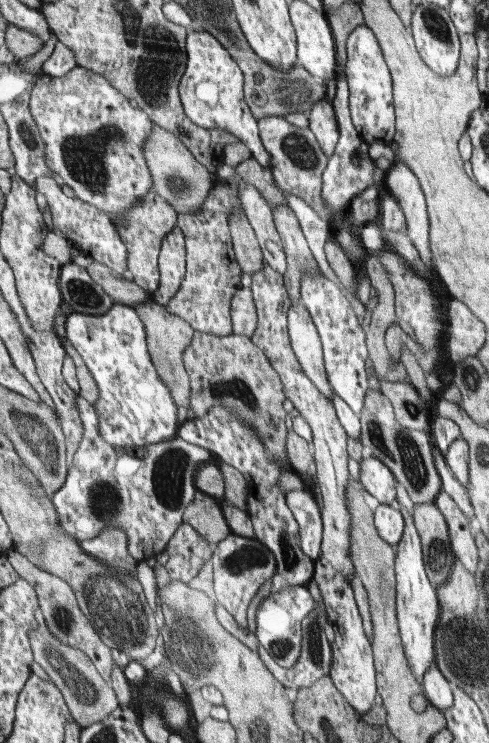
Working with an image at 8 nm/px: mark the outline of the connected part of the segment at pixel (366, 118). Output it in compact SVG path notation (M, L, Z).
M360 25L347 38L345 77L349 86L351 121L360 138L368 144L390 145L396 139L396 106L393 104L393 77L380 41L373 29Z

